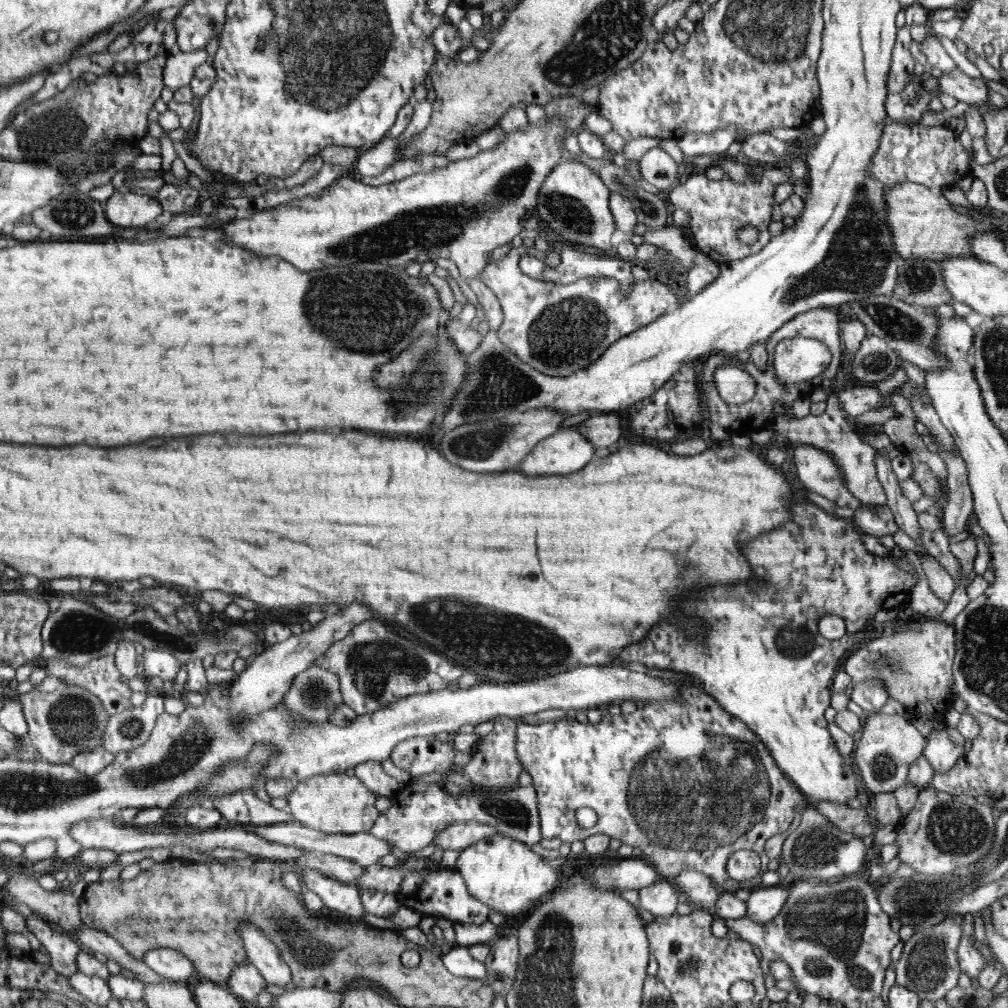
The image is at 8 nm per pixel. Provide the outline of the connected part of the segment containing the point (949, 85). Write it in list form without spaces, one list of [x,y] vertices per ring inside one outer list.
[[[957,66],[949,72],[943,72],[938,78],[937,93],[950,94],[958,102],[966,102],[966,104],[987,104],[989,100],[987,90],[984,78],[970,78]]]

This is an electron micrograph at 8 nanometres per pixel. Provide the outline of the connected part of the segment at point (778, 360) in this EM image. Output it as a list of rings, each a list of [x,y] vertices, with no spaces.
[[[812,338],[784,339],[775,348],[776,380],[784,387],[823,374],[831,363],[832,352],[823,342]]]

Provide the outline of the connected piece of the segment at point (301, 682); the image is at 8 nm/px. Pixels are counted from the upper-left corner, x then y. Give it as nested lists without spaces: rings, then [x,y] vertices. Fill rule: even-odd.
[[[312,662],[304,672],[294,676],[292,688],[284,694],[282,703],[292,712],[297,712],[313,725],[322,725],[330,720],[330,713],[344,703],[340,676]]]

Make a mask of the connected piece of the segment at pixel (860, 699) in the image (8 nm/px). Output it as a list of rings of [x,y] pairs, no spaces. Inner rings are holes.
[[[864,679],[855,684],[850,700],[860,705],[865,715],[880,713],[880,708],[890,700],[886,683],[882,679]]]

